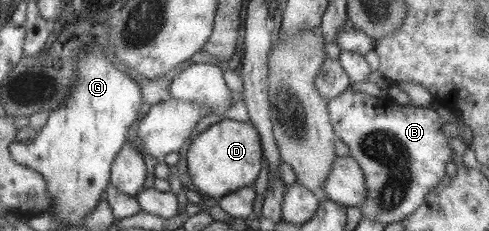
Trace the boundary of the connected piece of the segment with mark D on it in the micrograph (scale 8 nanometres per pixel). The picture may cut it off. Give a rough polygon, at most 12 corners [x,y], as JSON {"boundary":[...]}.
{"boundary":[[216,120],[190,138],[187,172],[211,204],[260,171],[250,120]]}

